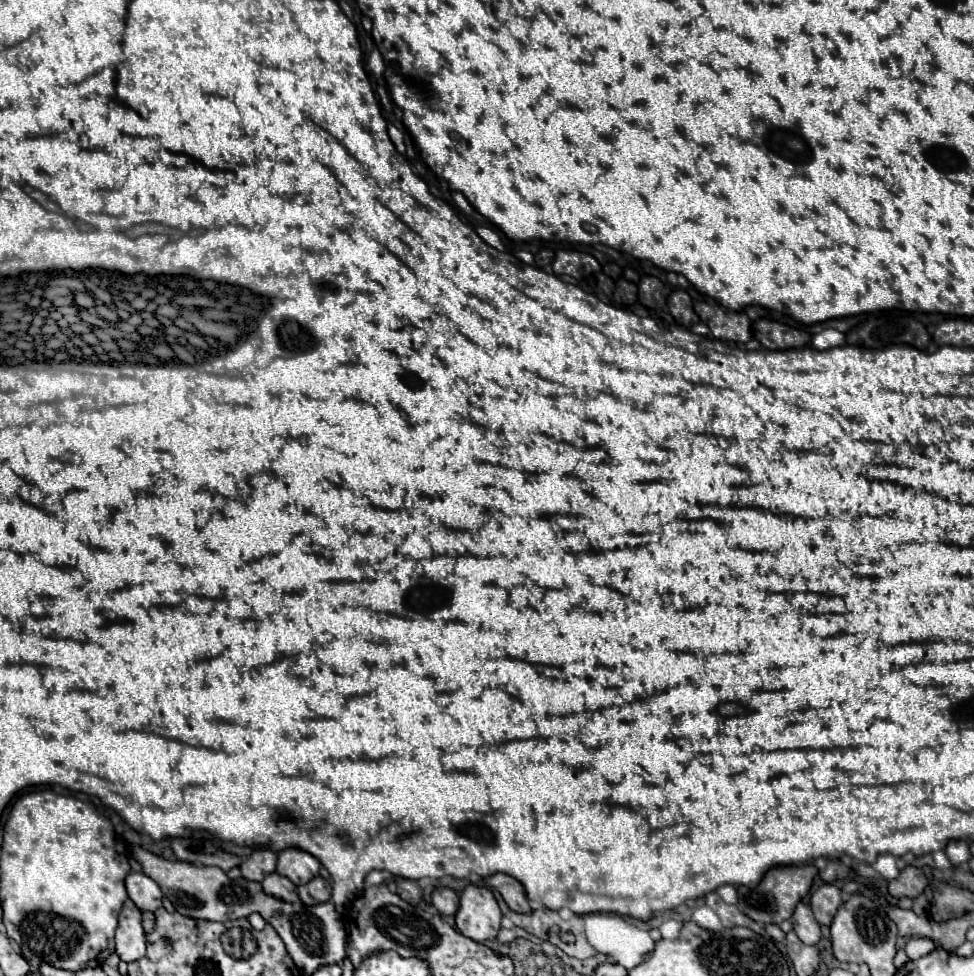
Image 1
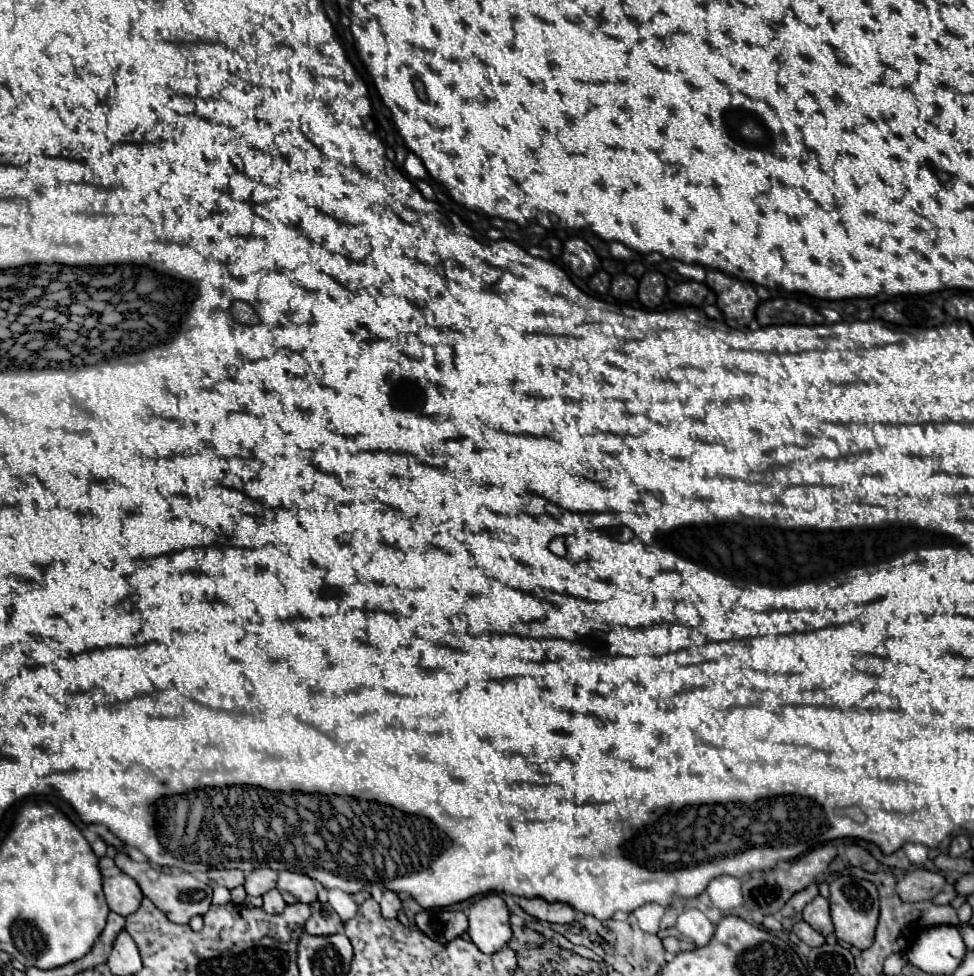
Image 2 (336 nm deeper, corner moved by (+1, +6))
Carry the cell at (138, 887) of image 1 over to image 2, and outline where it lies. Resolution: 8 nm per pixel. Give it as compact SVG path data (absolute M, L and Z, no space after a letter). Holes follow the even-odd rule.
M121 873L117 877L103 879L103 893L105 893L109 911L119 913L123 917L135 913L143 899L139 885L125 873Z

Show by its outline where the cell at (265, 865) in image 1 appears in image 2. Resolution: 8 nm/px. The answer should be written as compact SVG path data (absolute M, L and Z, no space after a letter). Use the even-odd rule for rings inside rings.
M259 867L245 875L245 891L251 897L265 895L267 891L275 889L275 883L277 883L277 871L269 867Z

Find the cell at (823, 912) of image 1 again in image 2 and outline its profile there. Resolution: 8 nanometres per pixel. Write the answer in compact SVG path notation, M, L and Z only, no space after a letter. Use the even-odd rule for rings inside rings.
M817 895L803 909L803 921L809 923L811 927L815 927L815 931L819 931L821 935L833 933L833 923L831 923L831 917L829 917L829 901L823 899L821 895Z

